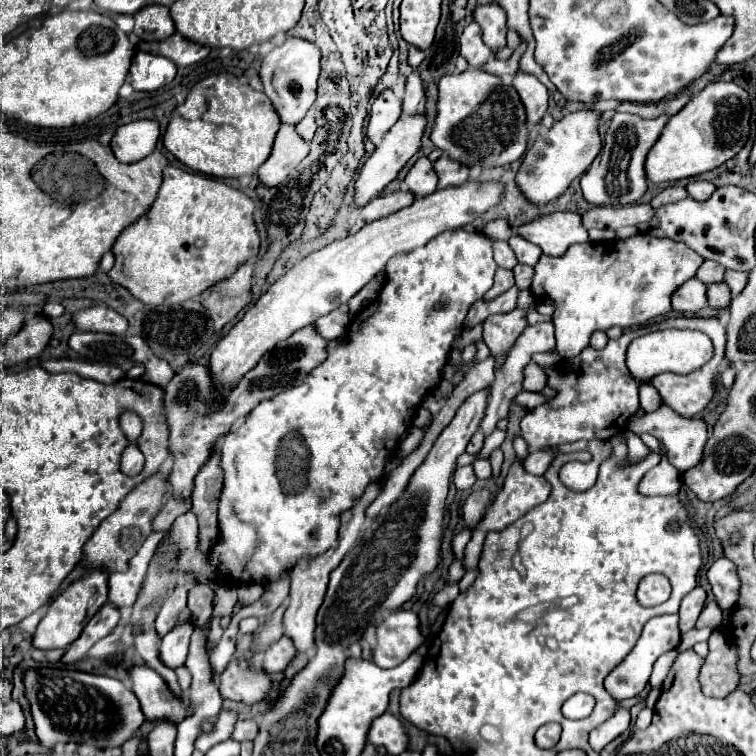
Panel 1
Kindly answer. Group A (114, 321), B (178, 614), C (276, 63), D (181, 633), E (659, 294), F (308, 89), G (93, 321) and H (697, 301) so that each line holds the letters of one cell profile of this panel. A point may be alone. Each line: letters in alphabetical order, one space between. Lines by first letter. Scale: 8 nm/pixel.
A G
B
C F
D
E
H

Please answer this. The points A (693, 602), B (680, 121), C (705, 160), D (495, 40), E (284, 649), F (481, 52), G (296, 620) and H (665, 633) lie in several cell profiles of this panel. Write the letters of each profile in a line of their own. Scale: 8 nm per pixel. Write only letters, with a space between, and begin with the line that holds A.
A
B C
D
E
F
G
H

